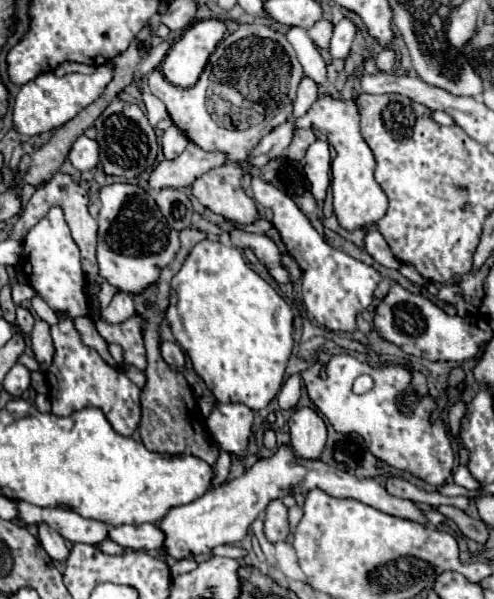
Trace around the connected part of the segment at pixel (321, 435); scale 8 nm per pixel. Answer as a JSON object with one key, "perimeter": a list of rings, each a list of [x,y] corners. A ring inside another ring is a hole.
{"perimeter":[[[305,407],[295,409],[289,419],[291,447],[301,459],[319,459],[327,439],[327,427],[317,415],[317,411]]]}

